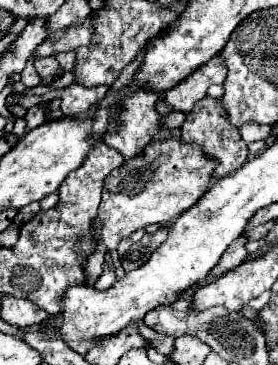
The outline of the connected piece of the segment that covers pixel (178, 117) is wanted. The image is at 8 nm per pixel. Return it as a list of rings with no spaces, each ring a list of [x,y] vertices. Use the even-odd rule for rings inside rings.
[[[171,111],[171,113],[165,115],[165,119],[163,119],[163,129],[181,127],[183,121],[185,121],[185,113],[183,113],[183,111]]]

